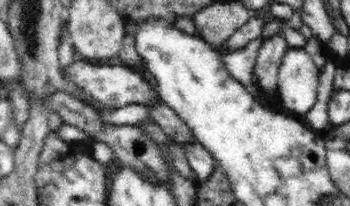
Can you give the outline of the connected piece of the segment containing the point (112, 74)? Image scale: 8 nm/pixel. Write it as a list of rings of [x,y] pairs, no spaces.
[[[78,58],[63,71],[63,76],[107,108],[116,109],[130,104],[146,105],[160,98],[146,76],[121,62],[114,65],[108,61],[100,63]]]

